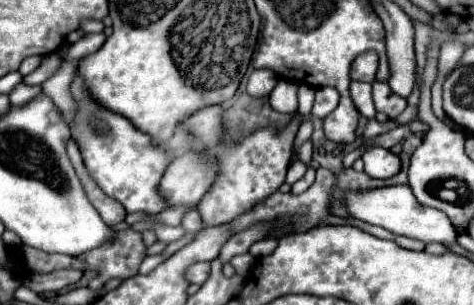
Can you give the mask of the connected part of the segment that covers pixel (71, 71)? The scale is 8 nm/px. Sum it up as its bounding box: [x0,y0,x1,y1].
[43,61,77,121]

